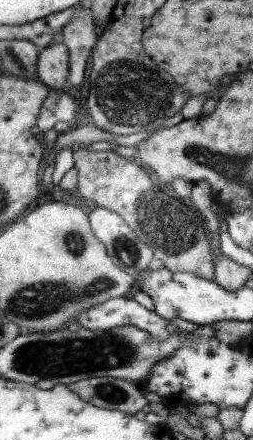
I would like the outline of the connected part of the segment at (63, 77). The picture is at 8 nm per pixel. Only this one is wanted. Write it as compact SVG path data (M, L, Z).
M64 43L51 44L40 50L37 62L38 80L50 89L68 88L69 52Z

